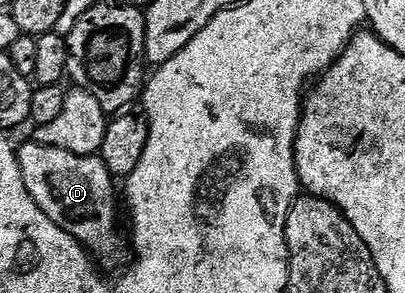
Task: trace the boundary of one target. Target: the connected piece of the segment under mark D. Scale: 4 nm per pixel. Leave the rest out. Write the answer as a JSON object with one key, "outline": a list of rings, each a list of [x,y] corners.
{"outline":[[[34,139],[17,149],[19,166],[25,187],[29,195],[33,195],[33,203],[57,223],[69,235],[83,242],[96,258],[115,257],[125,245],[125,237],[119,234],[115,220],[119,217],[121,201],[115,198],[116,178],[105,167],[103,158],[96,155],[73,155],[69,151],[61,151],[57,147],[49,147],[37,143]]]}

